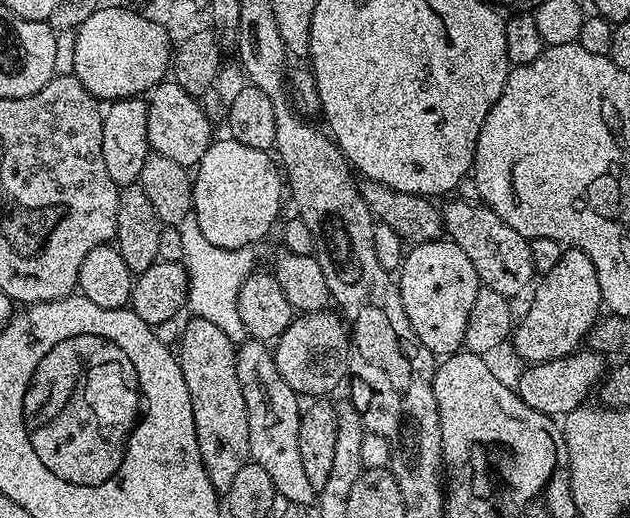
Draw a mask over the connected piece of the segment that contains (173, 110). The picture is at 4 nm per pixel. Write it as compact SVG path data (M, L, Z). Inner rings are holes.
M162 81L147 92L147 137L156 154L167 157L187 169L196 168L211 142L209 119L198 100L188 95L178 83Z

